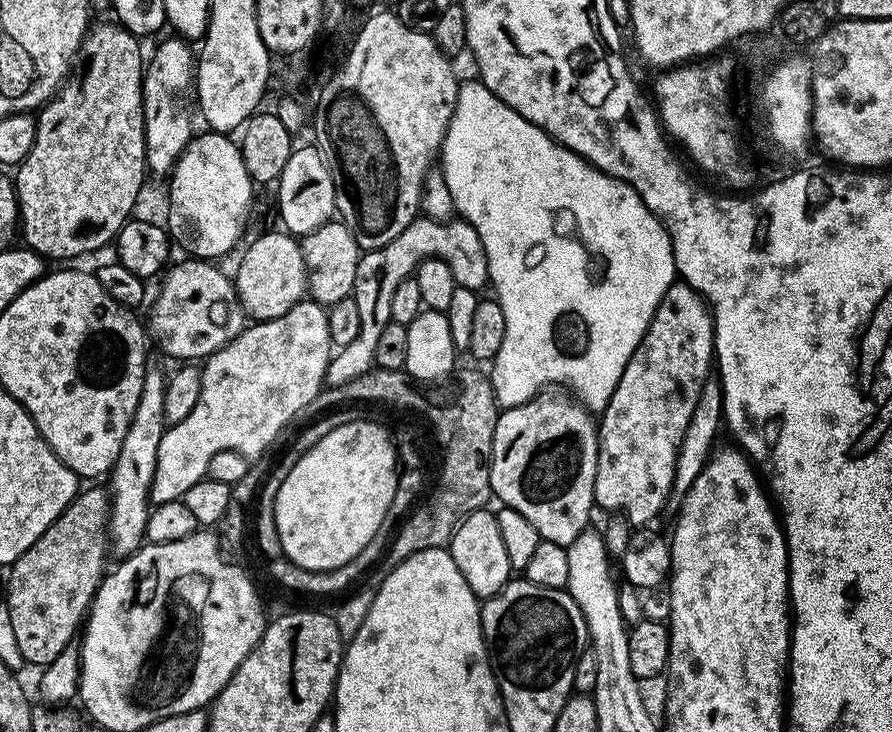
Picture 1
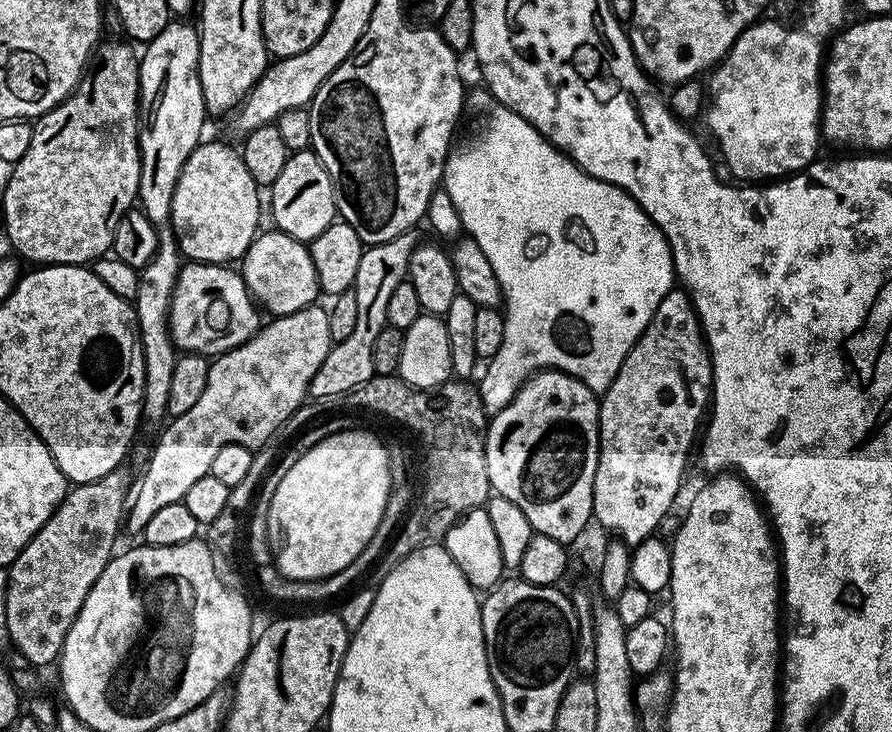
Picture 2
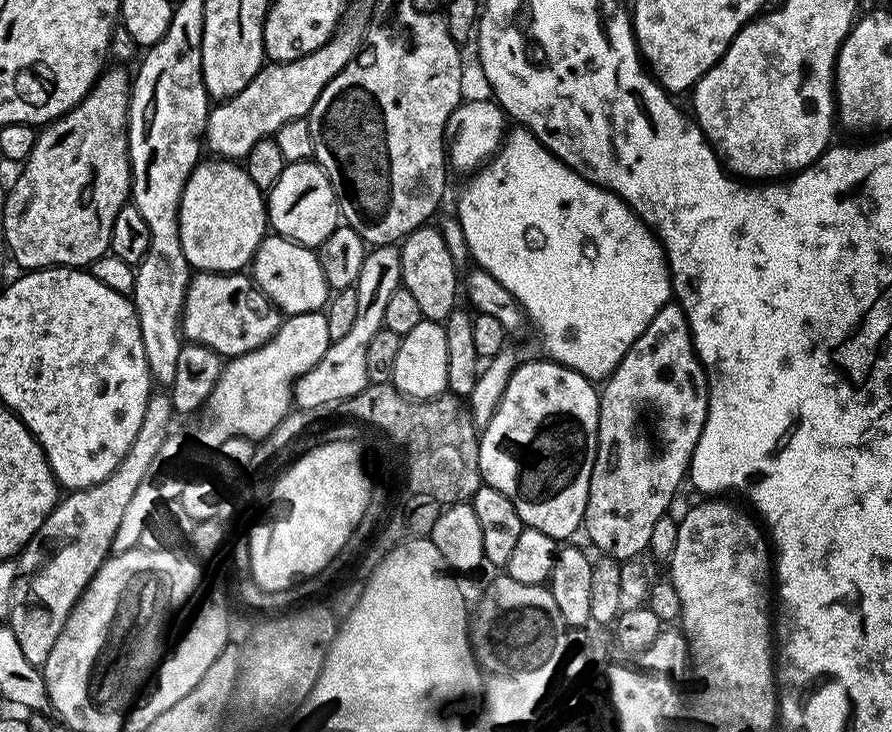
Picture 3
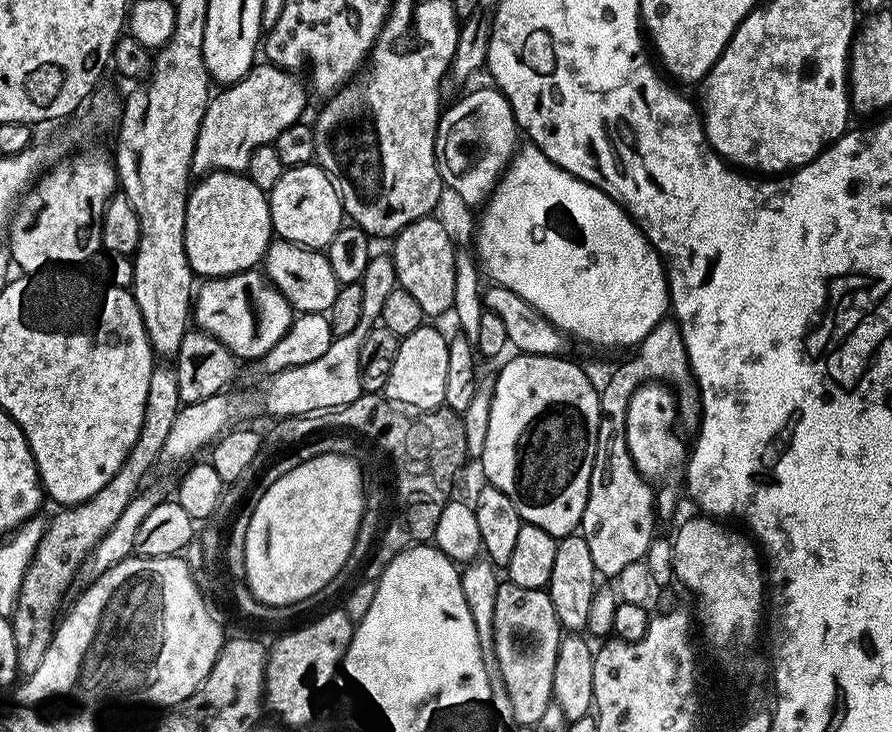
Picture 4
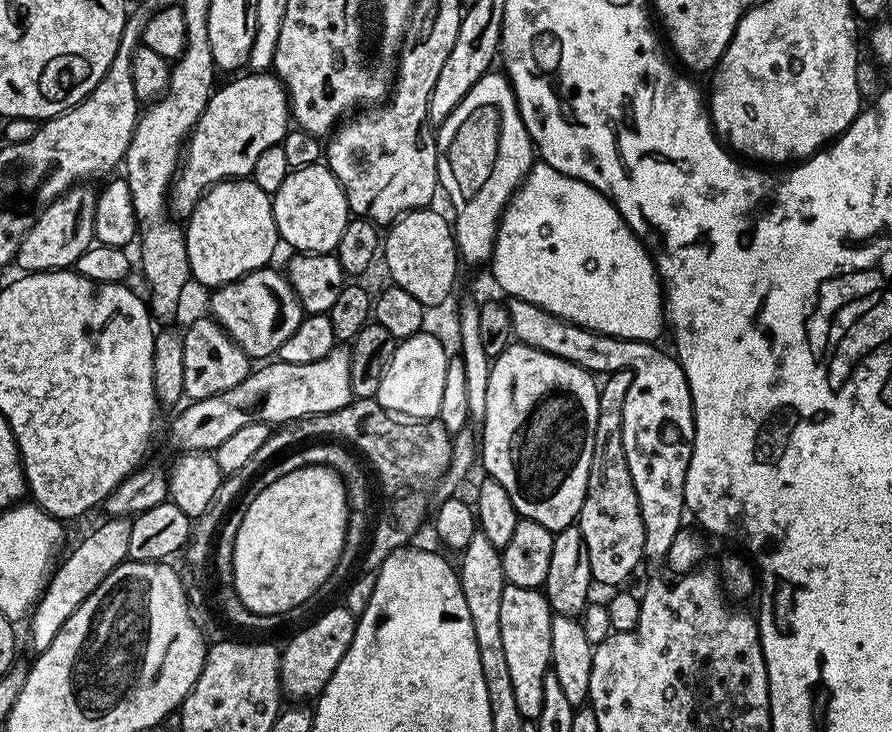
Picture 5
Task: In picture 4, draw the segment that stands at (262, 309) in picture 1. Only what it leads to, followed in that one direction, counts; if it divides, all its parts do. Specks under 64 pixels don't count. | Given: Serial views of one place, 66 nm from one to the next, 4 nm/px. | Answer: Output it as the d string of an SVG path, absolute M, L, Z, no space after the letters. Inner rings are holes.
M279 238L273 239L269 244L262 261L262 272L297 313L328 313L342 287L338 278L334 278L334 269L323 251L303 248L301 244L291 244L290 241Z

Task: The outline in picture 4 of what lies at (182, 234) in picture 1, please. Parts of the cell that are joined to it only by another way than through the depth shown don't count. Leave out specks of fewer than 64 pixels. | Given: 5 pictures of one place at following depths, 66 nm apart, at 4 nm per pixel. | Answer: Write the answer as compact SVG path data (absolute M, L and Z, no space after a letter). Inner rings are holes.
M210 172L191 185L186 206L186 254L197 277L233 276L236 272L255 269L263 261L273 239L268 197L258 186L254 186L254 182L247 174Z

